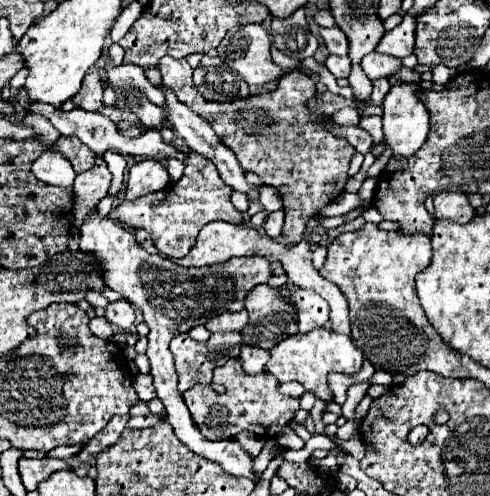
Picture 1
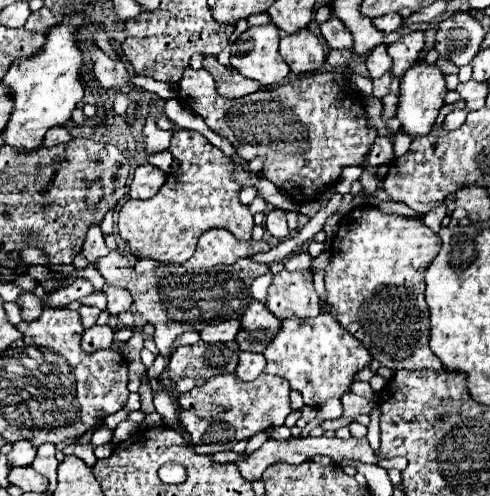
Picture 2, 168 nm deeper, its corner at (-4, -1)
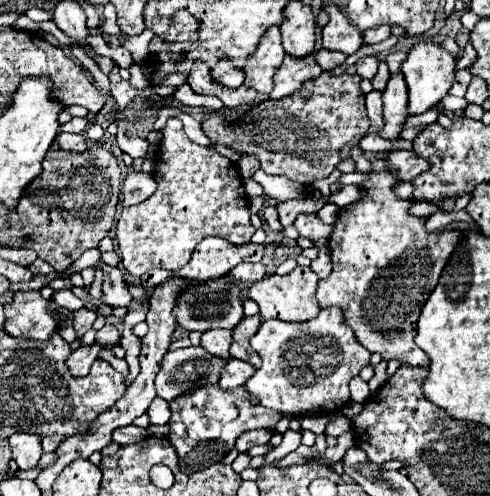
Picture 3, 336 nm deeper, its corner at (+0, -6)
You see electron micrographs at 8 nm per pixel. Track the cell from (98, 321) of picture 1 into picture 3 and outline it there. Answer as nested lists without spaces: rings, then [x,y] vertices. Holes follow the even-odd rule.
[[[92,343],[92,345],[84,345],[84,347],[78,347],[76,351],[72,351],[72,355],[68,357],[68,367],[72,371],[72,375],[76,377],[84,377],[88,375],[92,363],[98,359],[98,355],[106,351],[104,345],[98,345],[98,343]]]

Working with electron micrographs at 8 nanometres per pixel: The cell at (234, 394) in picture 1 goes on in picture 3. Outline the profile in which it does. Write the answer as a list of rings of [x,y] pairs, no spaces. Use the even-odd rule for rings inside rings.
[[[218,383],[196,387],[192,391],[186,391],[184,395],[178,395],[174,401],[170,401],[170,411],[172,417],[168,421],[168,439],[178,453],[178,465],[182,473],[196,473],[212,463],[222,461],[222,457],[232,451],[236,439],[242,433],[252,429],[274,431],[276,423],[282,417],[280,411],[272,411],[268,407],[262,407],[260,403],[254,405],[246,387],[226,391]]]

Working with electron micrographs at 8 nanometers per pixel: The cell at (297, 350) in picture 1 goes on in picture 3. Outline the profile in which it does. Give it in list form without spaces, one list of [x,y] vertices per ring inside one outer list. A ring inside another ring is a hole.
[[[336,307],[322,309],[312,321],[304,323],[264,321],[250,343],[260,355],[262,367],[246,381],[246,389],[258,397],[260,405],[294,417],[338,411],[350,401],[350,379],[370,363],[370,353],[354,339]]]

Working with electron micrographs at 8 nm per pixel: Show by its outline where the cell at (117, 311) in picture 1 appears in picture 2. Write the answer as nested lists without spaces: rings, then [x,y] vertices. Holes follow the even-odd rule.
[[[106,284],[106,286],[102,288],[102,292],[104,292],[106,298],[108,298],[108,312],[110,312],[112,316],[116,316],[116,314],[120,314],[120,312],[124,312],[124,310],[130,310],[130,306],[132,306],[132,296],[128,294],[128,290]]]

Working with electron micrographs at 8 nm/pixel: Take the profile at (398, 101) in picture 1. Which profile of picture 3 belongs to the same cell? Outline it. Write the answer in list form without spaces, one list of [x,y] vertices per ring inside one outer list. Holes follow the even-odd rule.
[[[420,41],[408,51],[408,59],[402,63],[402,73],[408,85],[408,115],[420,115],[436,107],[454,83],[456,59],[444,51],[440,45],[430,41]]]

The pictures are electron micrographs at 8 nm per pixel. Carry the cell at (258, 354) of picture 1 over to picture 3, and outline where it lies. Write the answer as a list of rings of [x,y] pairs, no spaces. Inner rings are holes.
[[[230,359],[228,365],[224,367],[224,371],[220,373],[220,387],[224,389],[236,389],[242,387],[252,375],[256,373],[256,369],[250,363],[238,361],[238,359]]]

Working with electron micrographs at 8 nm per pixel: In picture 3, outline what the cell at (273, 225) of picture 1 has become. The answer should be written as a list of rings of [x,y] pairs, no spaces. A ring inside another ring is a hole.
[[[266,207],[264,209],[264,223],[266,223],[266,227],[270,229],[270,231],[282,231],[282,225],[280,225],[280,221],[278,221],[278,211],[276,211],[276,207]]]

